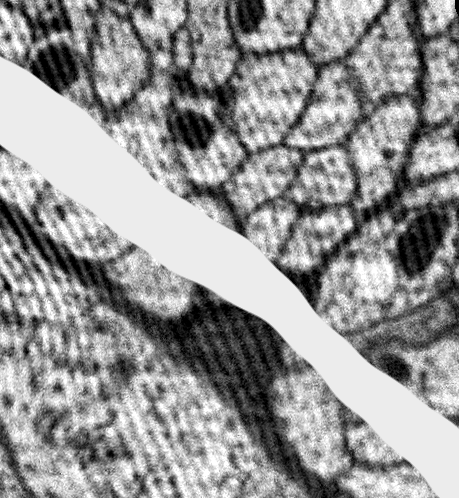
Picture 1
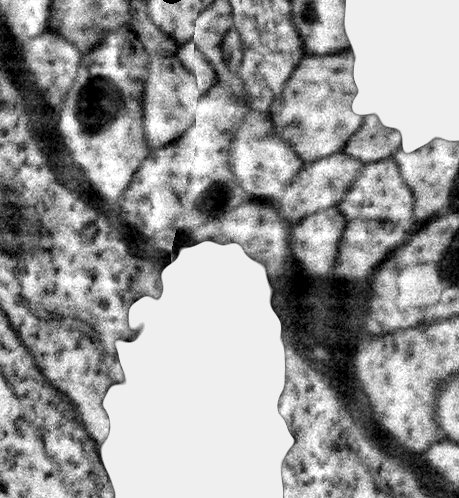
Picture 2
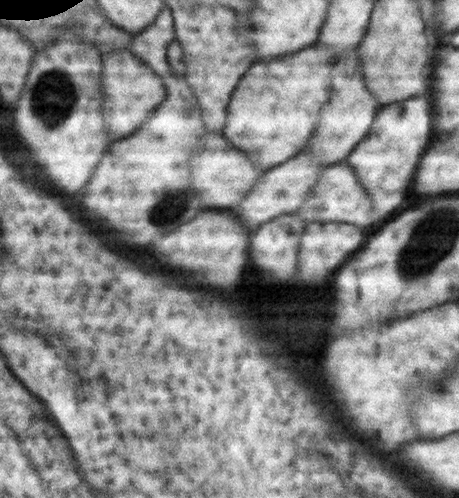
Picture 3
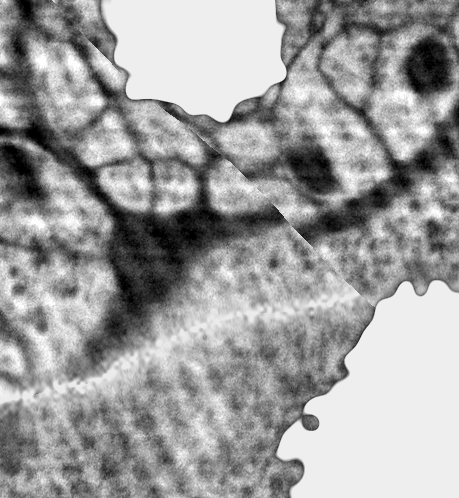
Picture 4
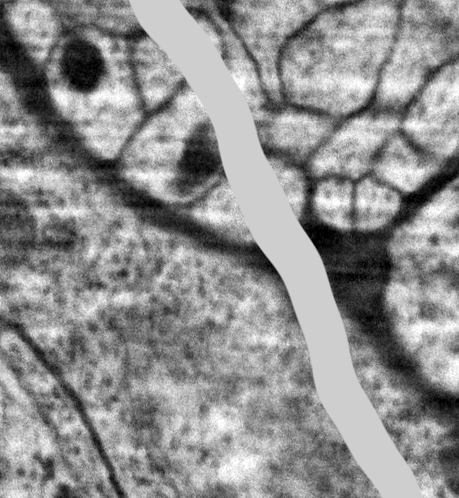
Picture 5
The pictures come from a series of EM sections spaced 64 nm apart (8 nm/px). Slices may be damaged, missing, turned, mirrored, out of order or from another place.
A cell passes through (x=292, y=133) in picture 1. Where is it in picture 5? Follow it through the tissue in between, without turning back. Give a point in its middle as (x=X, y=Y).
(x=423, y=46)

